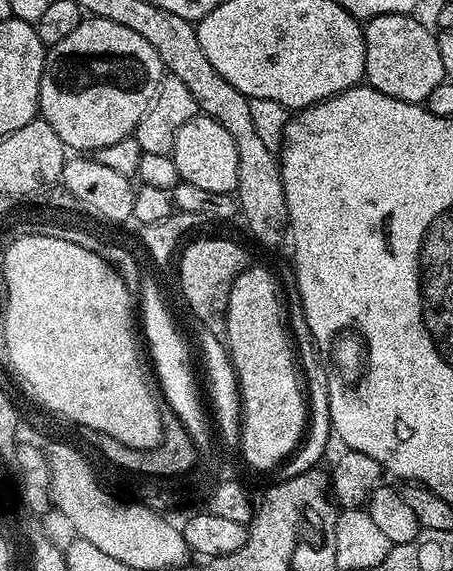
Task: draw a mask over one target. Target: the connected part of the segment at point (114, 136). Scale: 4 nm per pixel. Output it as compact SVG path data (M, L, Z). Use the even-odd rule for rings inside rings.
M96 17L82 18L81 24L68 37L63 37L45 53L45 68L41 74L39 89L39 115L59 133L59 141L77 153L95 153L103 145L115 145L115 141L130 138L136 132L139 121L152 105L161 84L163 68L159 53L127 25Z

